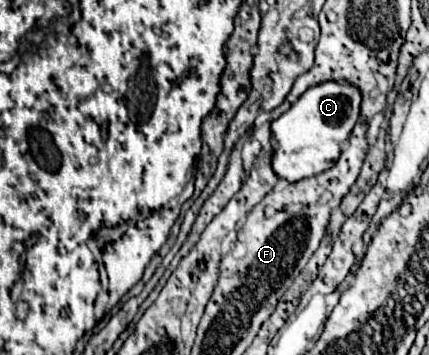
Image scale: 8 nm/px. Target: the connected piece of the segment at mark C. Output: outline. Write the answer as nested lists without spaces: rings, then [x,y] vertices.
[[[329,80],[307,88],[285,114],[271,122],[273,138],[277,140],[273,156],[273,170],[277,176],[289,182],[299,182],[333,168],[341,156],[341,142],[349,140],[359,114],[361,90],[357,90],[357,86]]]

